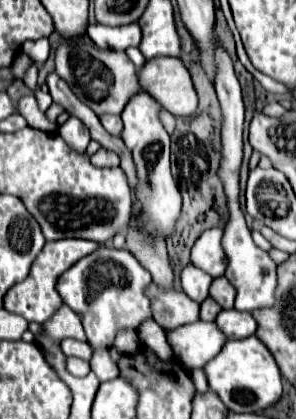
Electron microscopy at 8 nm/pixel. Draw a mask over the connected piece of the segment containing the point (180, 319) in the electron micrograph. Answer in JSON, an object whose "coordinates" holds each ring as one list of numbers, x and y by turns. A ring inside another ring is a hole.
{"coordinates":[[151,282,145,288,145,294,151,300,151,316,161,328,175,330,199,320,199,304,187,298,187,294,179,294,179,290,161,288]]}

